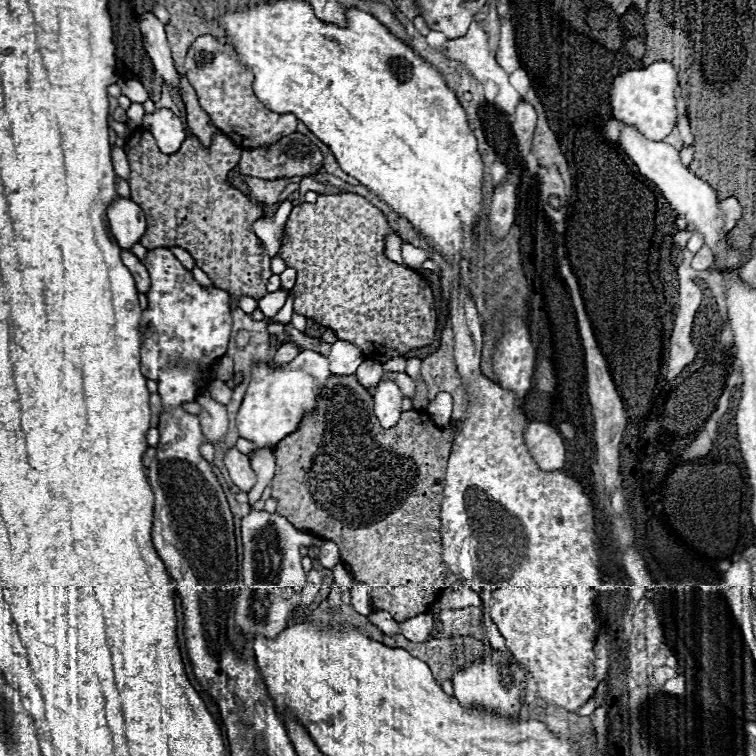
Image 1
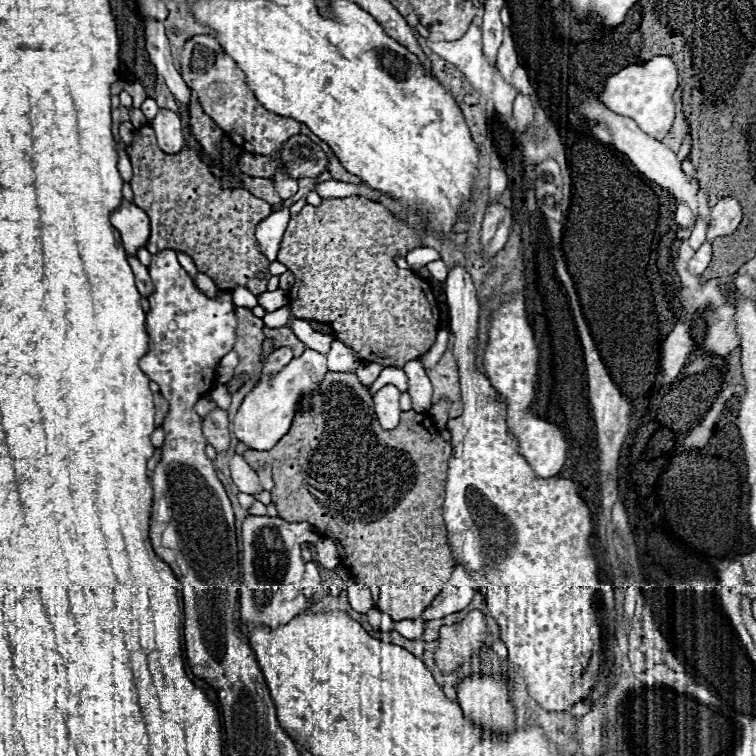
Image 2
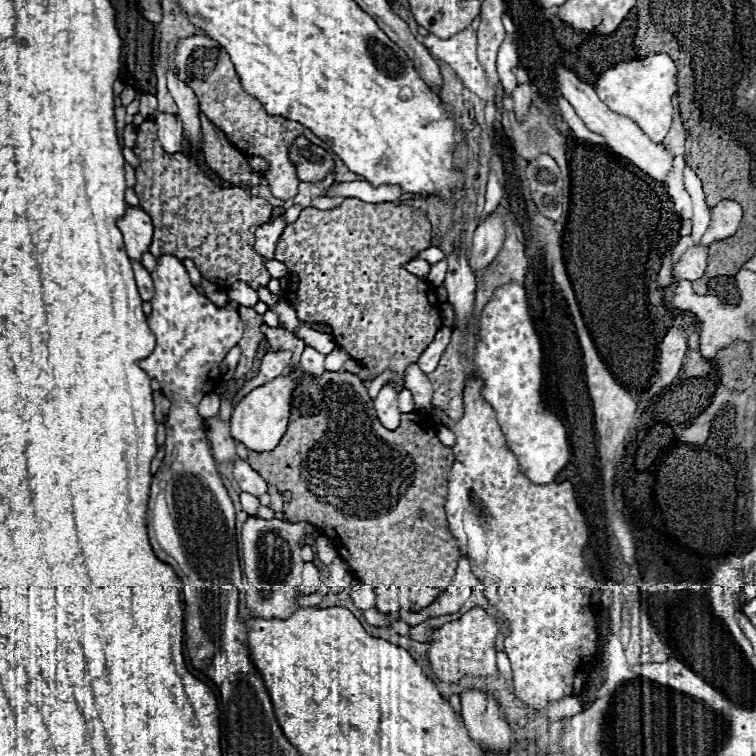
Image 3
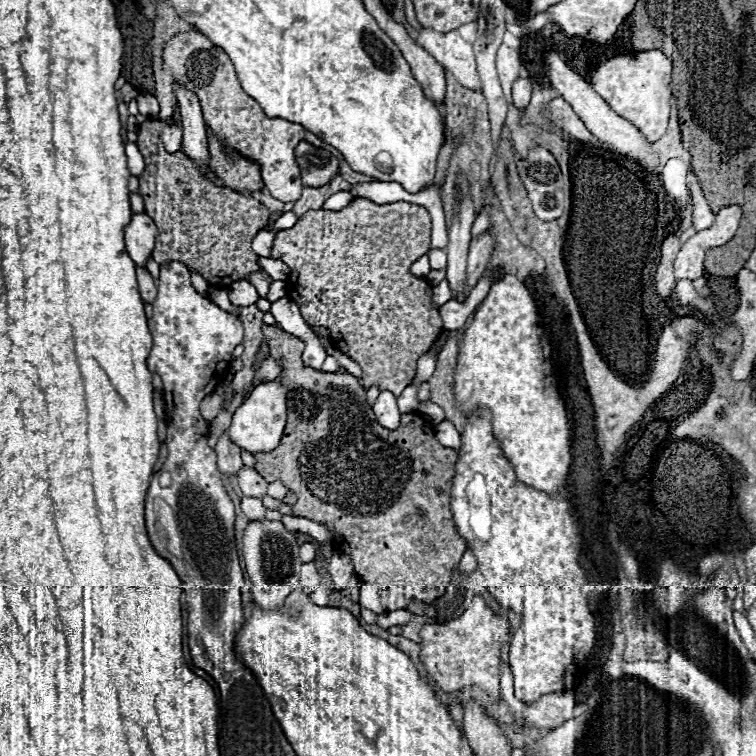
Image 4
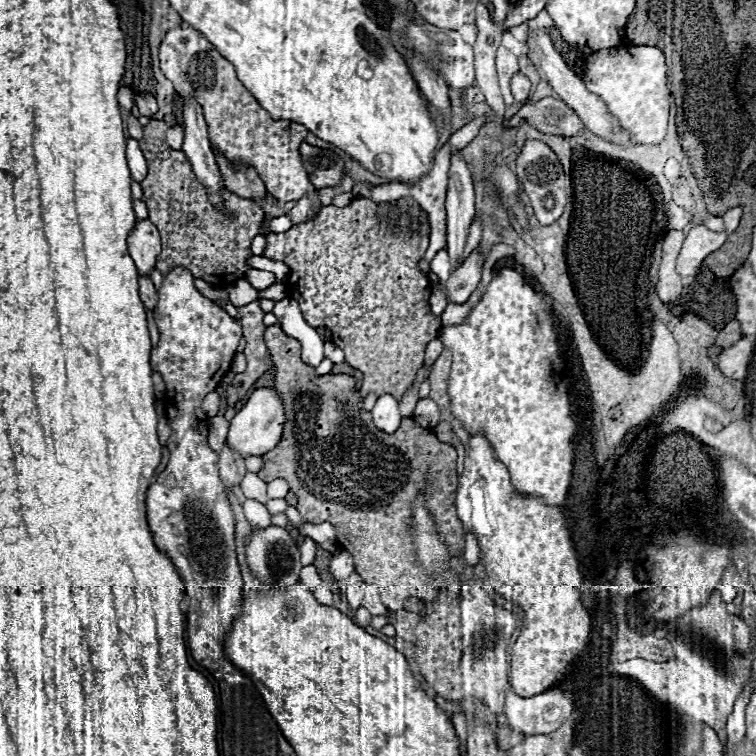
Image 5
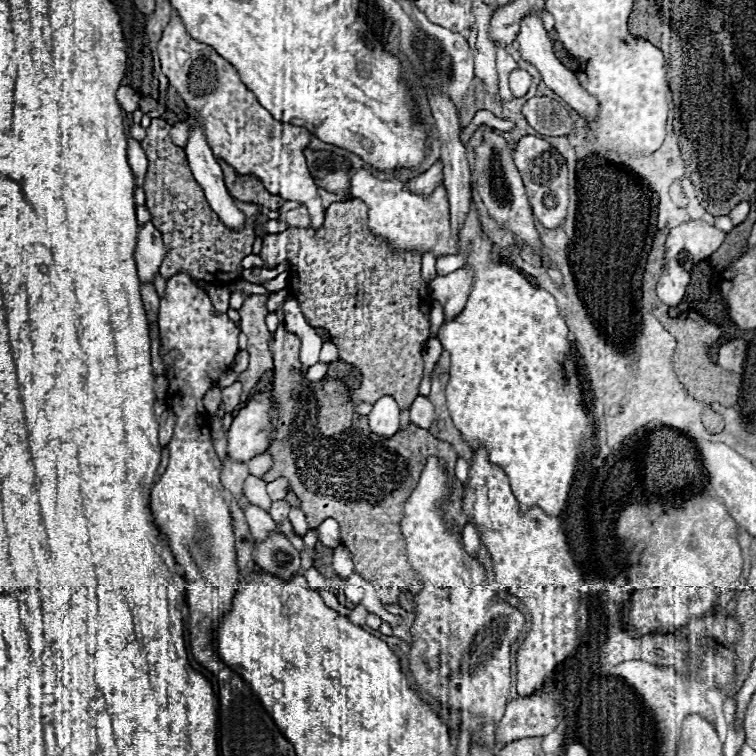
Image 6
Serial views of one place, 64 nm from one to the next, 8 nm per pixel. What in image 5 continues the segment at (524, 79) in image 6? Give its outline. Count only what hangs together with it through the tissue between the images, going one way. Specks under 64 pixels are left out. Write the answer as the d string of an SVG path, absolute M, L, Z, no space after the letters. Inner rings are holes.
M522 72L514 74L510 86L512 86L512 94L514 94L516 102L522 102L522 100L528 98L528 92L530 92L530 80L528 80L528 76L524 76Z

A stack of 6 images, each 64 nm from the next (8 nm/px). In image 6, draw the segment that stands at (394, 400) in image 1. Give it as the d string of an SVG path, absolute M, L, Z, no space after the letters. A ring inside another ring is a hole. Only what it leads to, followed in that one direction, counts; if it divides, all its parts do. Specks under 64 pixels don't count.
M382 396L368 414L368 426L374 434L384 438L392 438L398 432L398 416L400 408L392 396Z

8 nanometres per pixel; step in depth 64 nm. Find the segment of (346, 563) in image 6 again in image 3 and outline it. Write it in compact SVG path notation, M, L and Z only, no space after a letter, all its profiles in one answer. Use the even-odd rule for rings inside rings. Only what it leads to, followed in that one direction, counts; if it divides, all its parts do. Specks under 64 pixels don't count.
M336 556L334 562L328 568L330 568L330 590L332 592L338 594L338 592L342 592L344 588L350 586L352 570L350 570L350 566L340 556Z

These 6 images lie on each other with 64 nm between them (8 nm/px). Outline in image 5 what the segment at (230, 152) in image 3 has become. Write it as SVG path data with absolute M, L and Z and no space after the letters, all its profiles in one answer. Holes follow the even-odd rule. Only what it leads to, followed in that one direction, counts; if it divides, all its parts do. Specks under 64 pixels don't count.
M214 152L214 154L216 154L216 164L220 166L226 190L230 190L240 198L250 198L250 200L268 196L266 186L254 168L238 168L236 164L230 164L220 152Z

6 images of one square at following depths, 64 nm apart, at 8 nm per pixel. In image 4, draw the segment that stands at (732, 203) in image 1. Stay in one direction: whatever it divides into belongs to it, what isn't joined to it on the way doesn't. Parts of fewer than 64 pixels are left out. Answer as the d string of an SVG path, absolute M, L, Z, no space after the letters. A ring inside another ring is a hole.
M726 206L716 214L716 226L708 228L708 230L700 230L696 232L678 252L678 258L674 262L674 272L676 278L696 278L702 274L702 262L704 262L704 254L710 248L716 248L720 244L724 244L728 240L728 236L732 236L738 228L742 216L742 208L740 206Z

